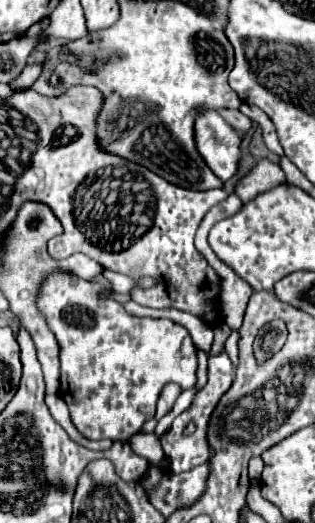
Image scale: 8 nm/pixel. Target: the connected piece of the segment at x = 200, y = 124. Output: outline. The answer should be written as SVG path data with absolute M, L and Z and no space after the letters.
M202 109L196 115L194 141L198 153L216 177L226 181L236 173L240 159L240 135L216 111Z

